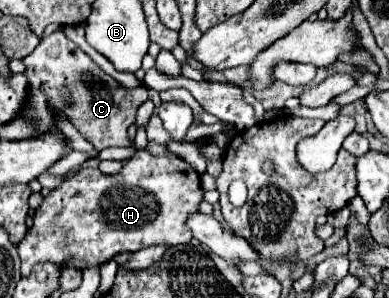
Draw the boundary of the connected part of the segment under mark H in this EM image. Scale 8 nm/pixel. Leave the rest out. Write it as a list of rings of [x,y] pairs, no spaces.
[[[135,151],[131,159],[125,161],[123,169],[115,175],[103,175],[97,167],[85,167],[75,177],[63,181],[53,189],[39,205],[33,217],[33,227],[27,231],[19,243],[21,257],[21,275],[31,275],[33,267],[39,263],[55,263],[59,269],[89,269],[101,267],[109,259],[125,251],[139,251],[151,245],[183,245],[191,241],[191,231],[185,227],[185,217],[197,211],[199,201],[203,199],[199,187],[199,173],[183,159],[173,153],[155,157],[147,151]]]

